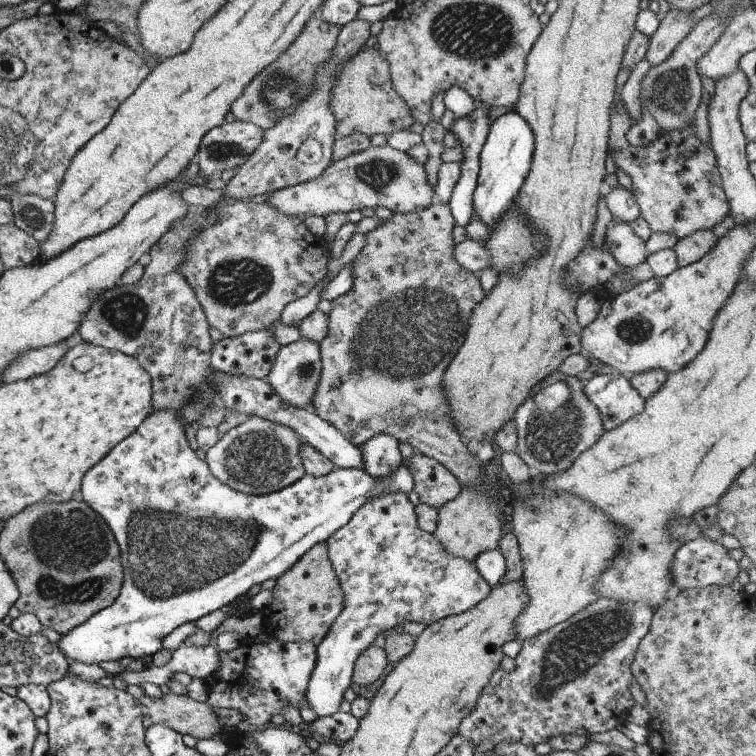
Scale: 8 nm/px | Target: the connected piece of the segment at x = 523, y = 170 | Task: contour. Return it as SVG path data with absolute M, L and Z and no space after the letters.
M514 110L501 114L489 125L483 146L478 154L478 175L472 194L475 216L488 230L495 228L501 216L516 200L530 166L533 152L533 132L529 125Z

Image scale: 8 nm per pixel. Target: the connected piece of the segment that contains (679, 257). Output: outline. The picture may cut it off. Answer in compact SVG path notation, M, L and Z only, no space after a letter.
M711 228L709 230L695 230L689 236L677 239L675 246L672 246L677 266L681 268L698 261L707 251L715 246L715 243L715 234L713 234Z

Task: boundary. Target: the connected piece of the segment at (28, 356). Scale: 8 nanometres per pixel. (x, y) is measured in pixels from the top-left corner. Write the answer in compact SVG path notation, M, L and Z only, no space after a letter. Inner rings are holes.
M62 341L51 346L23 352L1 372L1 383L27 380L27 378L39 376L51 370L57 361L67 354L67 350L69 350L69 346Z

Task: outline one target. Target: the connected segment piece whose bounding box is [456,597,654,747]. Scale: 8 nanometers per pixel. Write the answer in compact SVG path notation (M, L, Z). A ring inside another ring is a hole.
M599 597L595 602L588 604L583 608L583 610L577 611L573 616L567 618L567 620L552 626L545 630L545 632L539 632L537 636L531 636L531 638L523 640L521 642L520 650L514 657L515 666L513 670L505 672L505 670L502 670L501 667L499 667L495 672L493 672L493 674L491 674L489 682L487 682L487 686L485 686L485 688L483 688L479 693L479 698L477 698L475 708L473 708L473 710L471 710L471 712L461 720L456 734L463 736L465 740L471 740L475 747L478 744L481 744L481 742L485 742L485 740L491 740L493 745L496 745L500 741L515 741L516 743L533 747L535 744L539 744L539 742L547 742L547 740L549 740L549 738L553 738L553 736L577 734L590 738L596 734L601 734L602 732L607 732L608 730L615 728L617 723L626 720L625 715L635 703L631 694L629 694L629 684L631 684L631 680L634 680L630 671L630 664L633 660L634 652L639 641L645 636L645 634L647 634L647 629L649 628L653 611L653 608L649 608L647 604L641 604L640 601L621 602L611 598ZM495 722L500 724L499 730L493 730L491 725Z

